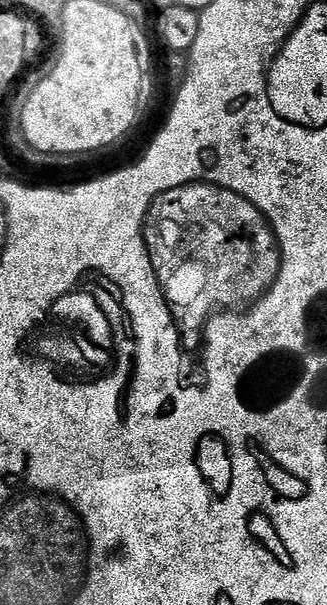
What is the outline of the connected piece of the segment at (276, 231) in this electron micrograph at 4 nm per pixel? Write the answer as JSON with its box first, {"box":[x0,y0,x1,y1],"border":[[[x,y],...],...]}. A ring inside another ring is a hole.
{"box":[137,179,289,391],"border":[[[185,179],[182,183],[173,183],[173,187],[165,187],[165,191],[157,191],[157,195],[145,203],[141,227],[137,229],[151,260],[159,293],[165,295],[163,306],[167,313],[171,313],[179,337],[181,366],[188,375],[184,380],[185,387],[198,391],[207,389],[211,377],[217,374],[217,371],[207,369],[211,328],[221,320],[222,313],[244,319],[254,313],[261,296],[289,269],[285,264],[285,233],[279,229],[279,221],[271,217],[271,209],[263,206],[263,201],[249,199],[245,191],[237,191],[237,187],[229,187],[229,183],[217,183],[217,179]]]}

